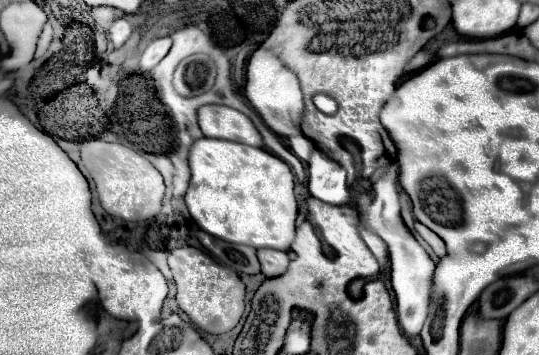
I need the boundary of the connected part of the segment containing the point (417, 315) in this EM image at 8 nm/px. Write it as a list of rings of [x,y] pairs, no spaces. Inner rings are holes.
[[[392,170],[384,180],[374,182],[374,200],[366,208],[362,206],[360,222],[364,228],[368,228],[372,234],[380,236],[388,244],[388,252],[392,252],[390,258],[390,282],[396,292],[396,312],[398,312],[398,324],[400,328],[408,328],[408,338],[416,338],[422,330],[422,324],[428,316],[428,304],[430,304],[430,288],[432,288],[432,274],[436,264],[430,260],[426,250],[416,242],[416,238],[410,234],[410,230],[404,226],[400,218],[400,204],[398,204],[398,186],[396,186],[398,170]]]

